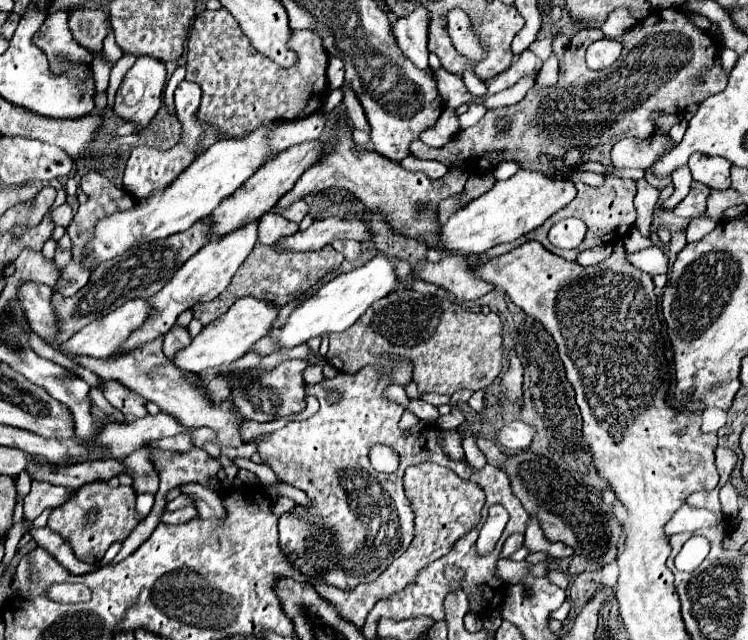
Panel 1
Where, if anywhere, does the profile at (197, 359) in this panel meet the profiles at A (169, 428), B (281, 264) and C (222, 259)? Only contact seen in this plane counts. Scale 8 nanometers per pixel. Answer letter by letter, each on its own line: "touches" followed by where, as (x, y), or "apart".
A: apart
B: touches (242, 297)
C: apart

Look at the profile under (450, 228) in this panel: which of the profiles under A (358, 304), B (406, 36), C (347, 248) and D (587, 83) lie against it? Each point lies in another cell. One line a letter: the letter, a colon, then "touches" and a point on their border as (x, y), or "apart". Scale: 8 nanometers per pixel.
A: apart
B: apart
C: apart
D: touches (544, 173)

